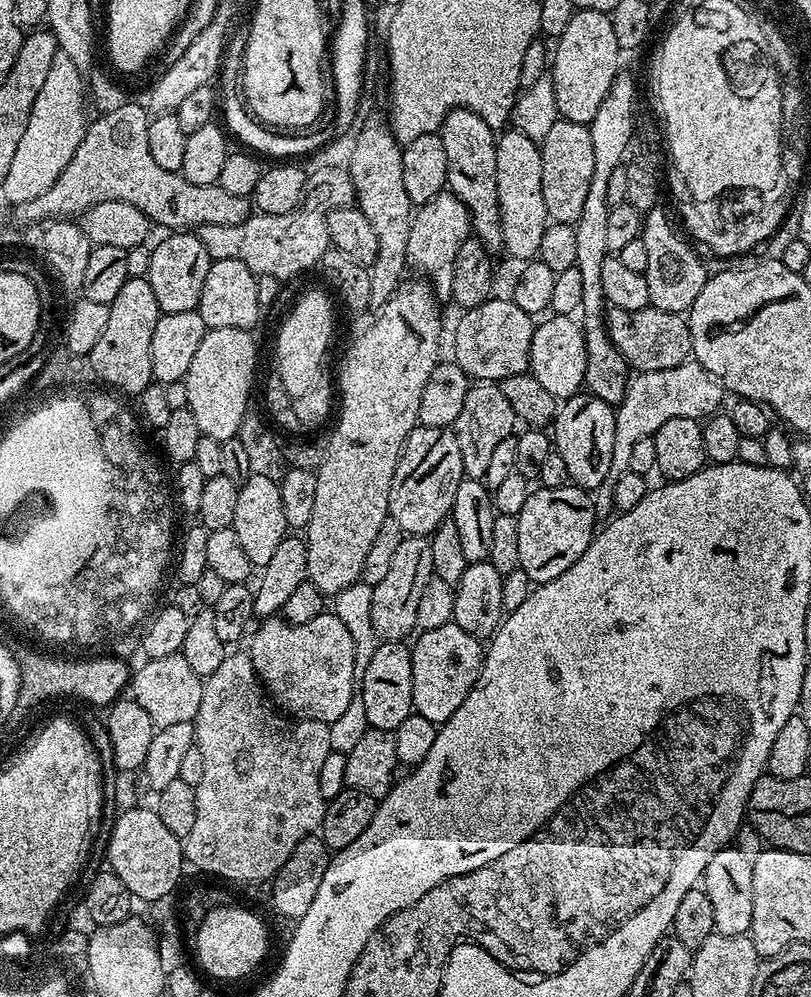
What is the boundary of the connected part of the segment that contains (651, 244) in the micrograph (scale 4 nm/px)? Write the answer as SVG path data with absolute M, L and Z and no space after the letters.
M663 207L651 208L644 218L642 238L646 242L646 286L650 286L650 305L667 312L687 313L694 298L702 294L702 286L708 280L708 271L704 269L704 260L696 257L697 249L683 235L672 229Z

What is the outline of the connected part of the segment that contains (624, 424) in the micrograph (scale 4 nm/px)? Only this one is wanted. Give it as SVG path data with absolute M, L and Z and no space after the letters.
M693 360L673 369L637 373L629 381L627 392L616 408L610 473L592 494L592 504L595 506L597 517L606 518L613 513L614 482L622 473L629 472L631 450L639 438L654 436L663 423L670 422L672 418L705 419L719 409L716 407L720 403L725 403L724 396L726 397L724 385Z

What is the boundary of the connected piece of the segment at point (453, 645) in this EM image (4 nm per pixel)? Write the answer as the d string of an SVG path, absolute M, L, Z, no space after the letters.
M454 623L420 632L418 638L420 644L411 645L414 670L412 707L418 710L419 715L428 716L430 722L439 726L452 717L462 702L466 702L466 694L475 686L480 674L485 649L476 637L468 636L466 630Z

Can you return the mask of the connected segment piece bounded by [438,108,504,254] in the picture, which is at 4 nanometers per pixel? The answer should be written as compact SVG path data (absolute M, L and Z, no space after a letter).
M455 108L448 112L438 133L446 150L447 187L459 197L468 208L472 219L475 239L486 246L486 250L496 254L503 249L502 218L498 206L498 178L496 177L497 133L476 112L468 108Z

